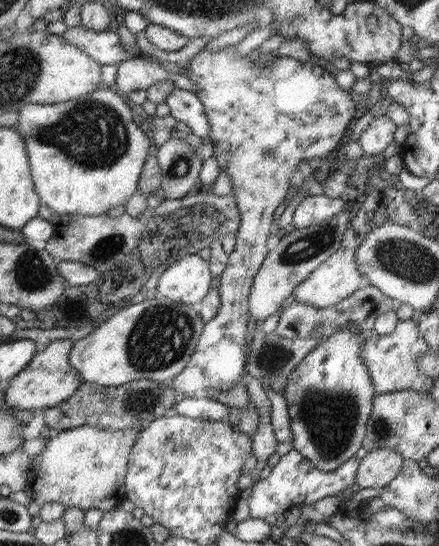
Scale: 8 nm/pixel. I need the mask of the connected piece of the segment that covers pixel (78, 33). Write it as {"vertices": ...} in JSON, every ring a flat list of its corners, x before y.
{"vertices":[[80,25,68,28,64,33,64,38,66,43,79,47,84,53,86,53,86,55,89,55,92,59,95,59,102,65,118,65,121,61,127,60,132,56,138,56,129,53,127,49,123,49,120,36,117,33,112,32,112,30,95,32,93,29,85,28]]}

